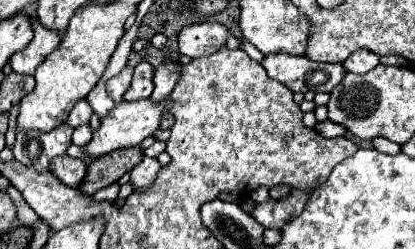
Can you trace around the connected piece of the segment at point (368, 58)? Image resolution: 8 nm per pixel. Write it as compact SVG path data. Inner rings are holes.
M357 49L353 55L349 55L343 61L343 67L351 73L367 73L375 65L379 65L379 55L369 51L369 49Z

